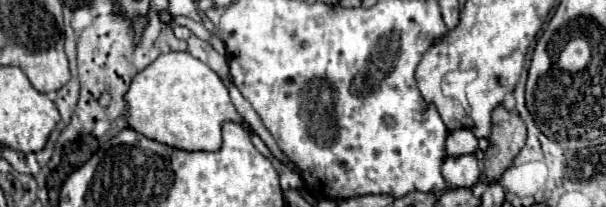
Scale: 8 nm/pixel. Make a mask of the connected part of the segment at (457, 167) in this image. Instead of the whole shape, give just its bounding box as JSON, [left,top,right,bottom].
[442,155,480,187]

